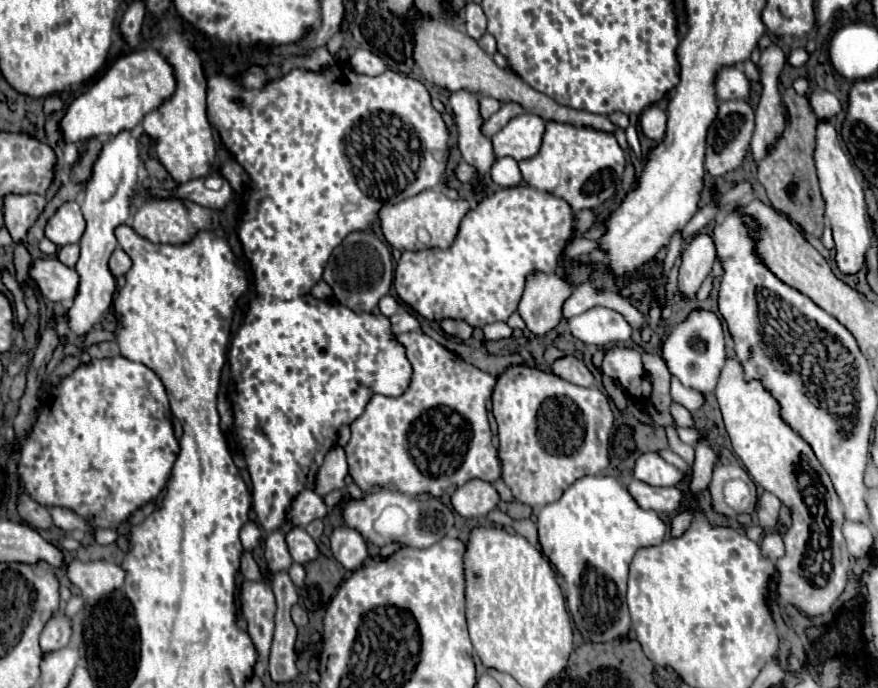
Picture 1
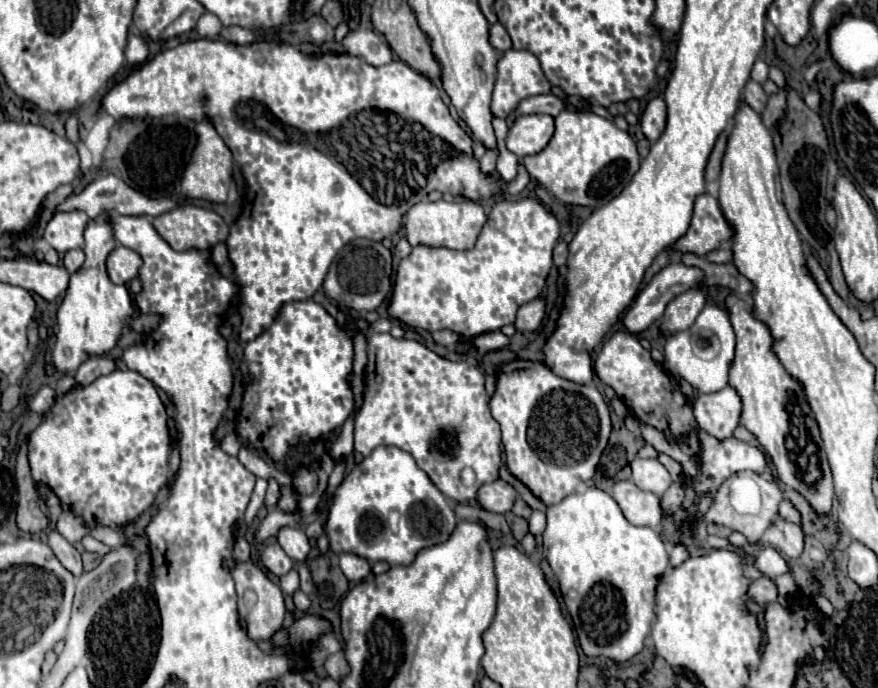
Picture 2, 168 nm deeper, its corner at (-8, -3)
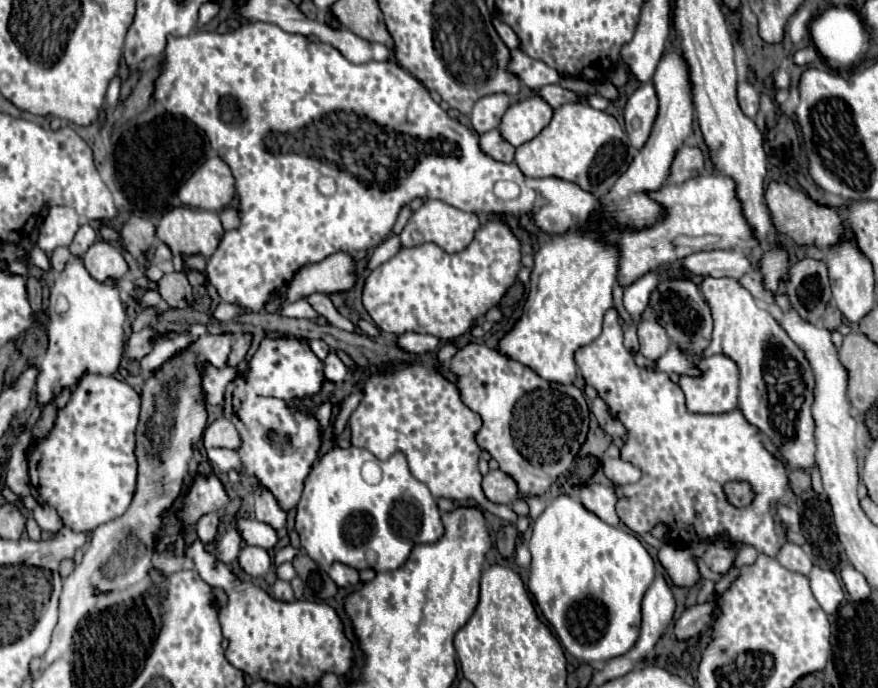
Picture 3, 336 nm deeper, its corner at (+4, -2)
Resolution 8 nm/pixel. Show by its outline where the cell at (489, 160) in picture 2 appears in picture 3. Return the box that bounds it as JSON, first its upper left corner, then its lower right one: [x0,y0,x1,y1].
[479,129,515,163]

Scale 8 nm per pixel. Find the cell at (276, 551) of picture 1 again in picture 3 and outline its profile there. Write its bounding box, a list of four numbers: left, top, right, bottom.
[239,547,271,579]

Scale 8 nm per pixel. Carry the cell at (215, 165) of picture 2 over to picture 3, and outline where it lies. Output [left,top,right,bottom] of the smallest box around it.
[179,157,235,211]

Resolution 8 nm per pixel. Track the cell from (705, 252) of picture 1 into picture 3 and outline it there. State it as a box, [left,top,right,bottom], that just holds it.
[637,321,669,361]

